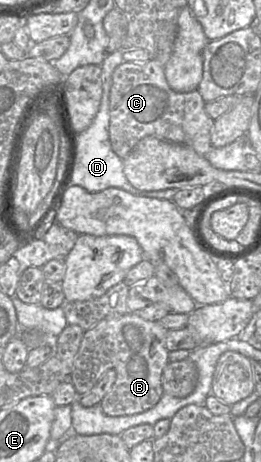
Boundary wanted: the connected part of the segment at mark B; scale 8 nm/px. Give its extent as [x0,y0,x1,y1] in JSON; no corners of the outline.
[70,313,168,416]

